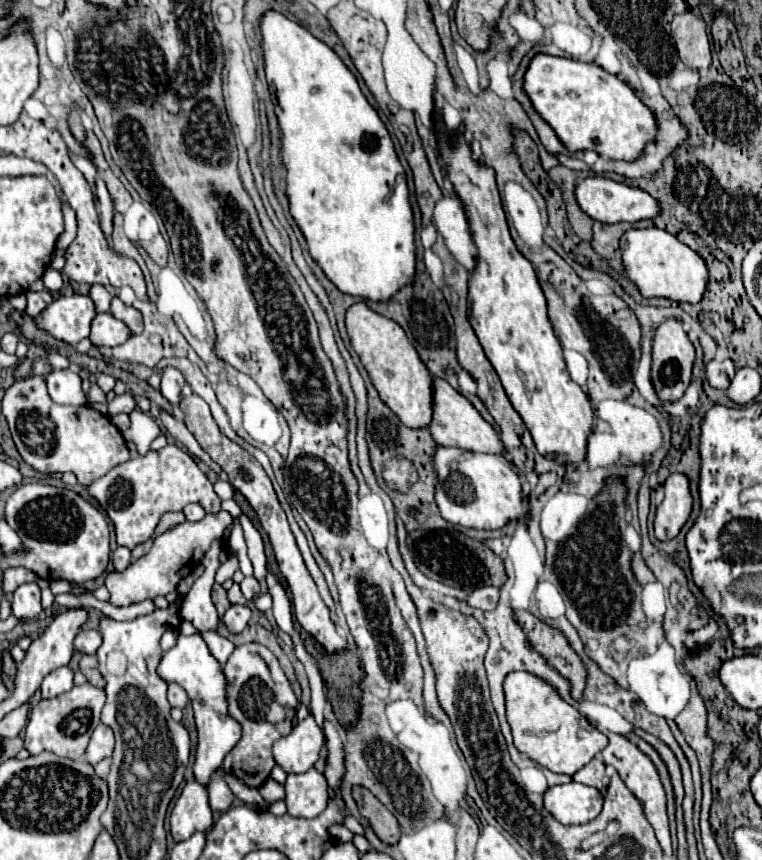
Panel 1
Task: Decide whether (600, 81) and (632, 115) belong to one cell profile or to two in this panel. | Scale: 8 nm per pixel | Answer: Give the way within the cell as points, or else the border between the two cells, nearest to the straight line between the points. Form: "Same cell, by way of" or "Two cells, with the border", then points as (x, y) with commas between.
Same cell, by way of (619, 98)

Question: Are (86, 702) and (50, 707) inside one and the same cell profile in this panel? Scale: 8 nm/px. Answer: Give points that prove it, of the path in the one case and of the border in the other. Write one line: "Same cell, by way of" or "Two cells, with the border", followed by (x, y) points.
Same cell, by way of (68, 705)

